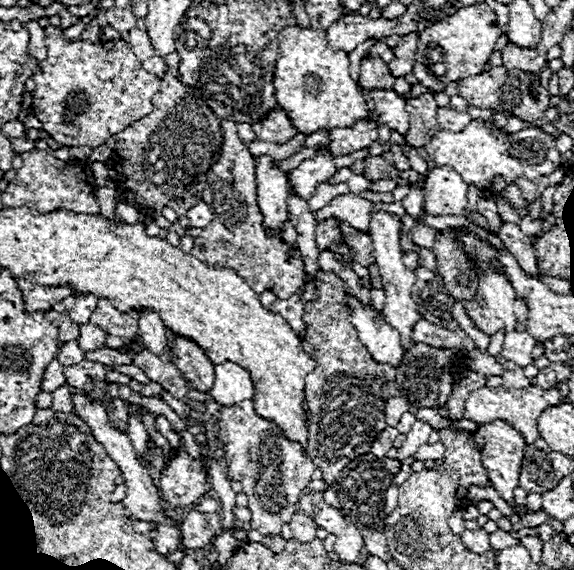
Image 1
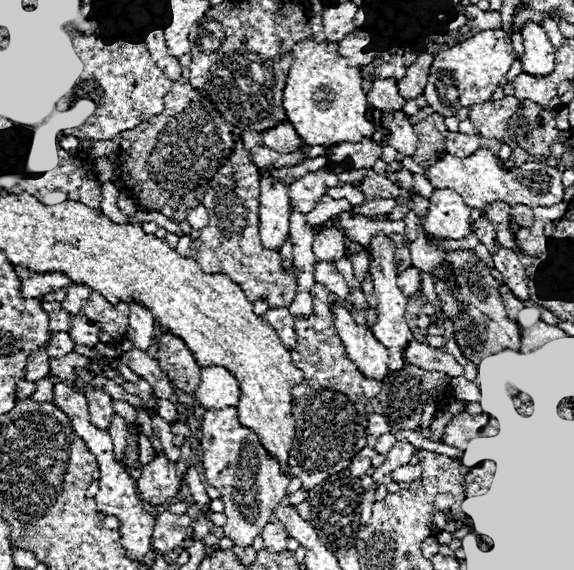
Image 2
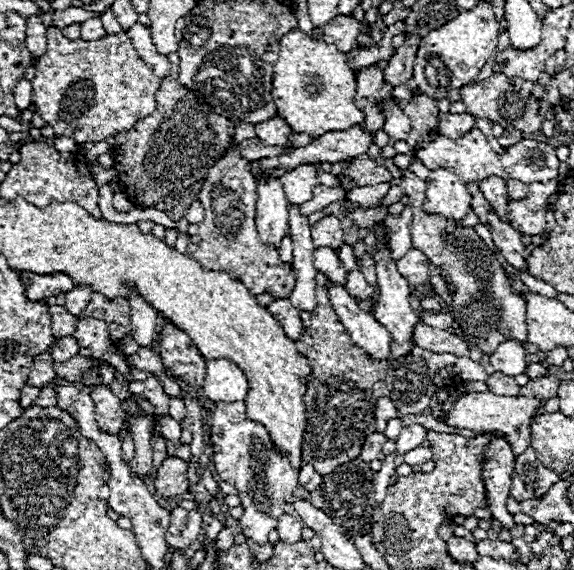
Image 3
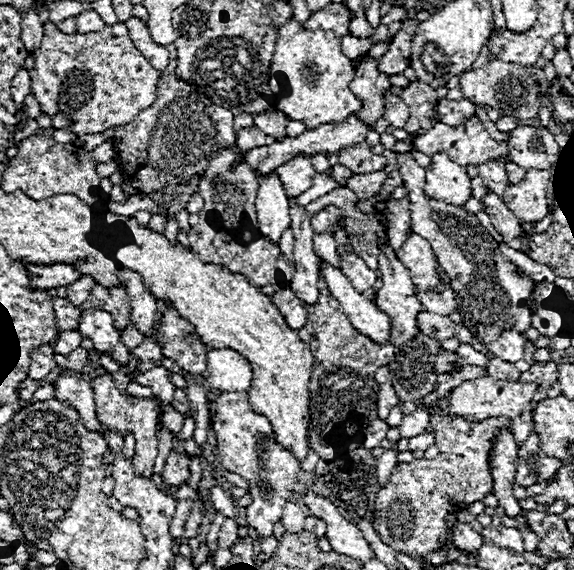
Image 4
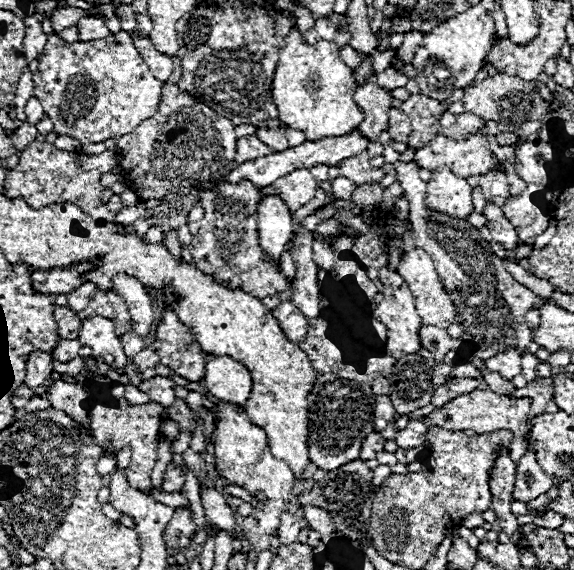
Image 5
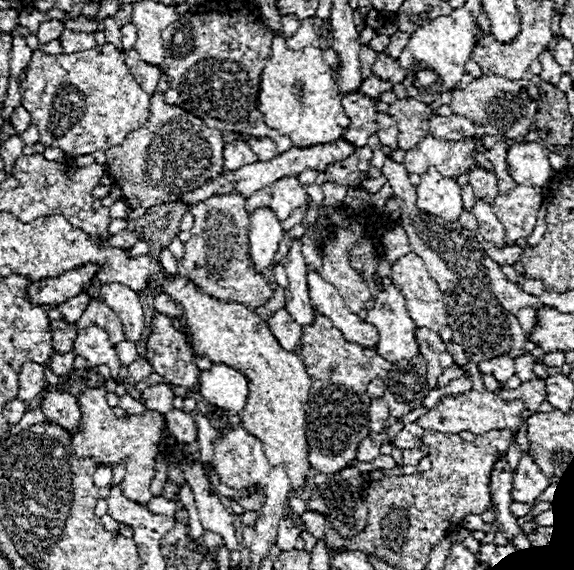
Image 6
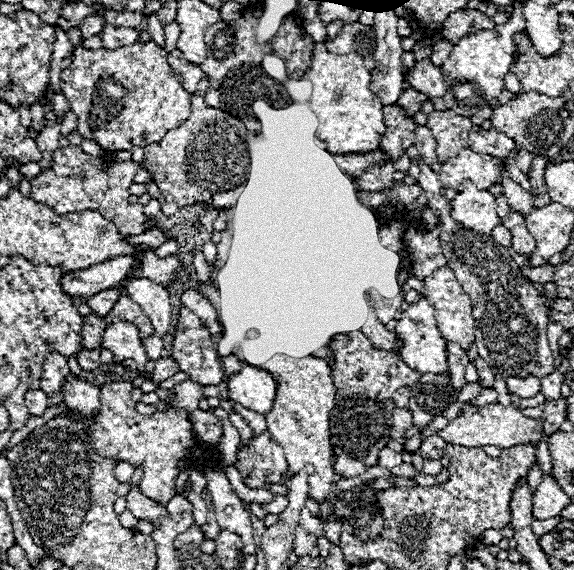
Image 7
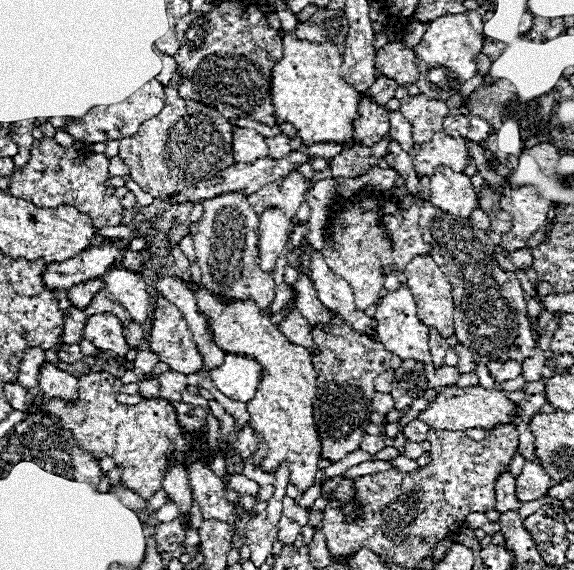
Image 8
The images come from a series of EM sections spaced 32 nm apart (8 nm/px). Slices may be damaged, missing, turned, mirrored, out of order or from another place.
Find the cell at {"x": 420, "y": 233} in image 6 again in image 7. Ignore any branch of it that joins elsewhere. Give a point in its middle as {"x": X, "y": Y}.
{"x": 511, "y": 321}

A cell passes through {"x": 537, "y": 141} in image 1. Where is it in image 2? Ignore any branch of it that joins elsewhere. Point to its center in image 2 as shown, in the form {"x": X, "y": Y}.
{"x": 479, "y": 182}

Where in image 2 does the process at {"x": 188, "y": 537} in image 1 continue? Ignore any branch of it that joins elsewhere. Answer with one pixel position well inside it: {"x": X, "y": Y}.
{"x": 171, "y": 531}

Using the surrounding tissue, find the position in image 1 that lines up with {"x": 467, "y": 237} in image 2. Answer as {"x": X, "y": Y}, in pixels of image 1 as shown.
{"x": 468, "y": 211}

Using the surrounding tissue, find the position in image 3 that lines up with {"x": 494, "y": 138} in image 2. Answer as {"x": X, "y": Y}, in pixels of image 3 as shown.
{"x": 486, "y": 117}

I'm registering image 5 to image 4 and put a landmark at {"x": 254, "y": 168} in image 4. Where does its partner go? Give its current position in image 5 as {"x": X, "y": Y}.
{"x": 255, "y": 178}

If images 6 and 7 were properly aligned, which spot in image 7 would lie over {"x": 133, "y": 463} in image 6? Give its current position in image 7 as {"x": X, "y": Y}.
{"x": 155, "y": 460}

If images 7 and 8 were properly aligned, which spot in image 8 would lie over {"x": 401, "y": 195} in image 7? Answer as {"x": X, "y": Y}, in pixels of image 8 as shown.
{"x": 377, "y": 181}

